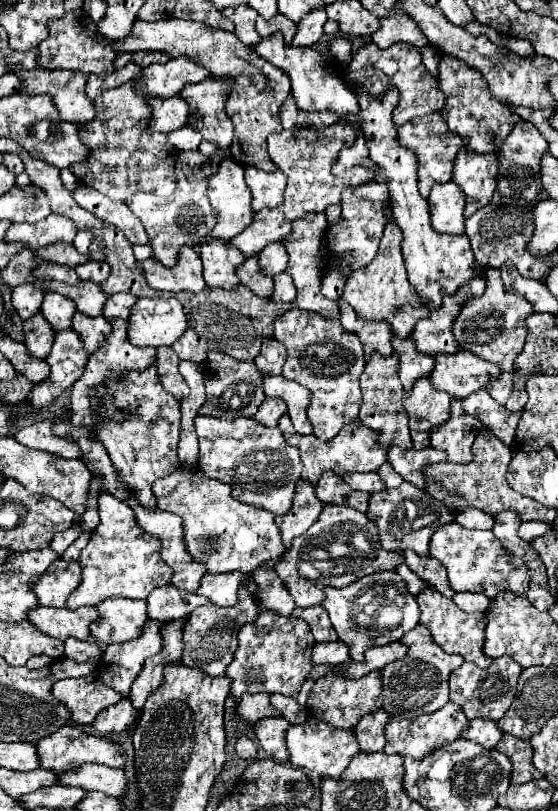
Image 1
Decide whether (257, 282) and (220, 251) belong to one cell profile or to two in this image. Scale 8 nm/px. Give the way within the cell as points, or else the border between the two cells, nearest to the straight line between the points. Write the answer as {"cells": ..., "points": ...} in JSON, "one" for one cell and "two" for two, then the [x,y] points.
{"cells":"two","points":[[240,284],[240,281],[238,280],[236,274],[236,270],[237,267],[243,261],[245,261],[246,258]]}

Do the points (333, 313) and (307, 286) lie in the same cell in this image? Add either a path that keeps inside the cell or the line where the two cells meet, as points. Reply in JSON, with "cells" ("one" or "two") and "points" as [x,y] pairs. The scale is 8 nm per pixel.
{"cells":"one","points":[[313,303]]}

